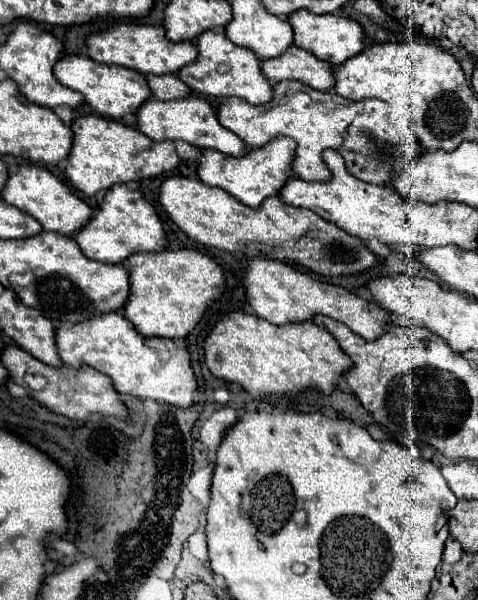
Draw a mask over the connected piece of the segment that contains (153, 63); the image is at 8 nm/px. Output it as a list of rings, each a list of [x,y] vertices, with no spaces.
[[[122,23],[114,25],[108,31],[88,37],[88,55],[106,65],[120,65],[126,69],[134,69],[142,75],[166,75],[178,73],[184,65],[196,61],[198,49],[194,43],[170,43],[166,35],[162,35],[162,27],[152,25],[136,25],[136,23]]]

